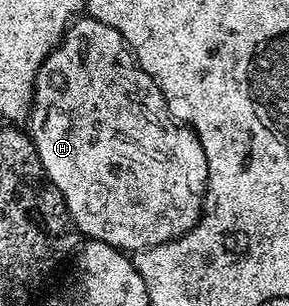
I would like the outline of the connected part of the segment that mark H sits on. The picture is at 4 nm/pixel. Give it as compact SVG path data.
M82 16L71 22L66 35L38 69L38 75L34 81L34 105L30 107L28 119L28 133L40 156L40 164L44 164L44 172L64 196L70 218L78 227L79 235L87 239L115 246L117 250L123 252L147 250L165 242L172 242L181 234L187 234L202 214L202 204L206 200L208 160L204 156L204 148L200 144L198 135L190 127L183 126L171 116L160 88L154 83L152 76L148 76L148 72L144 72L142 65L134 59L134 54L120 36L120 32L116 32L116 28L108 28L108 24L100 20Z

